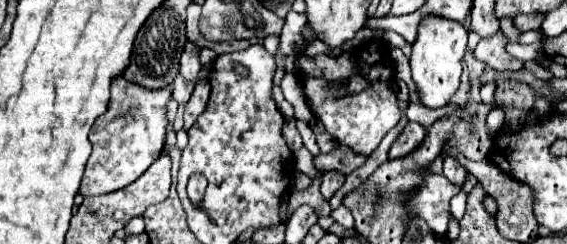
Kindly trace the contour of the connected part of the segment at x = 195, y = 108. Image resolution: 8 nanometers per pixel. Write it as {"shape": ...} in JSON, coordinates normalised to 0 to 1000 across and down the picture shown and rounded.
{"shape":[[[351,336],[344,352],[344,369],[340,369],[340,385],[337,385],[337,402],[333,402],[330,434],[326,434],[326,508],[323,508],[323,533],[333,533],[344,508],[347,475],[362,451],[365,410],[369,410],[369,377],[372,377],[372,352],[365,336]]]}

